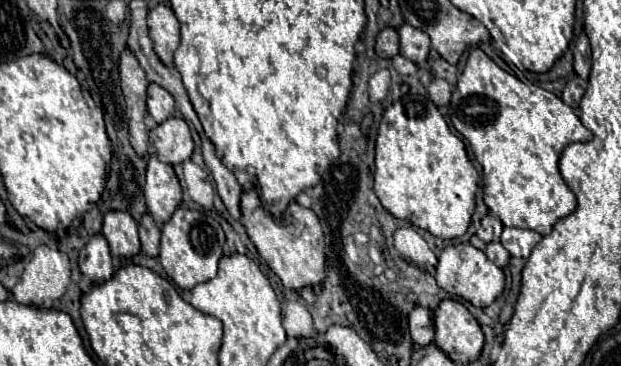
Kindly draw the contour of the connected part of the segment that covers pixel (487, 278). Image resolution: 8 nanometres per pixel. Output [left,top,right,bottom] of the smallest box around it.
[437,244,505,306]

